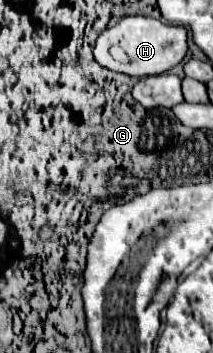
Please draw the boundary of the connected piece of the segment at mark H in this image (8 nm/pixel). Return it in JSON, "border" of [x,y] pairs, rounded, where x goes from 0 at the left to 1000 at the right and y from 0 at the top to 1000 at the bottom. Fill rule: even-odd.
{"border":[[[737,54],[728,71],[540,71],[484,88],[484,105],[455,110],[437,150],[446,167],[521,201],[624,218],[737,212],[859,173],[878,150],[878,88],[859,71],[746,71]]]}

